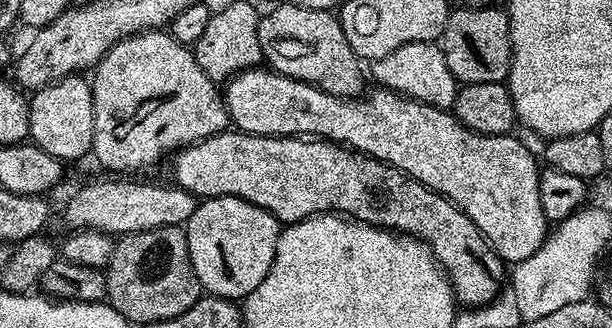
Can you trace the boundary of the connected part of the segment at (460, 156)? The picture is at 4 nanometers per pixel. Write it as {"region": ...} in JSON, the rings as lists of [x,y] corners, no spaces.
{"region":[[[253,68],[233,74],[222,93],[231,125],[237,131],[275,138],[322,138],[343,143],[360,154],[368,153],[379,162],[398,168],[434,193],[449,198],[463,214],[470,216],[484,239],[505,263],[515,264],[534,256],[534,252],[538,252],[538,248],[545,245],[549,237],[550,223],[542,210],[540,195],[541,167],[536,166],[536,158],[528,151],[527,144],[519,142],[512,134],[479,134],[463,126],[455,113],[439,106],[415,102],[413,98],[397,96],[393,90],[376,88],[373,94],[368,92],[355,100],[349,100],[287,78],[284,74],[277,74],[271,68]]]}

